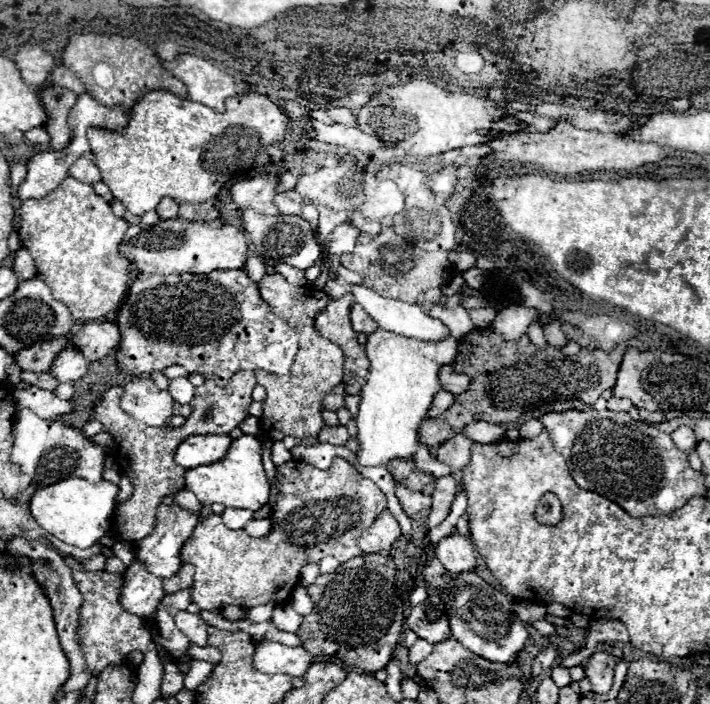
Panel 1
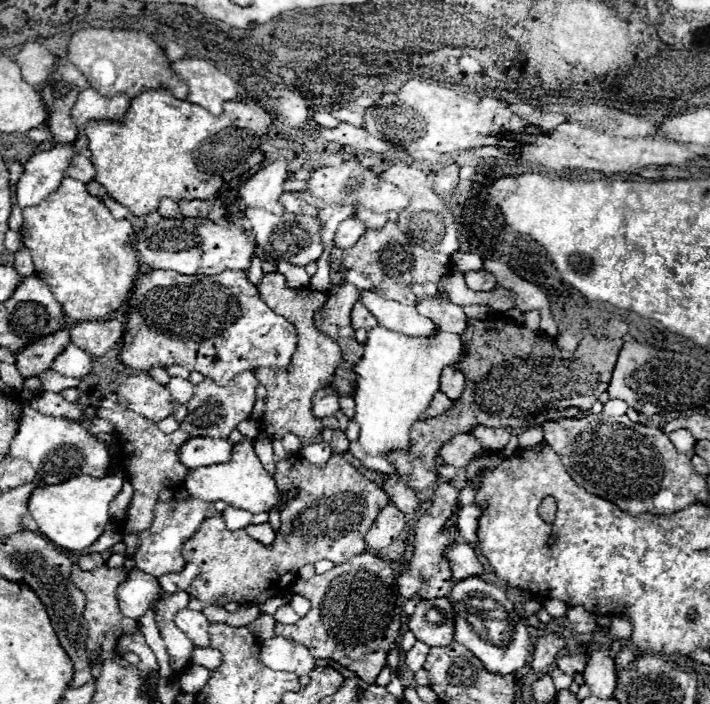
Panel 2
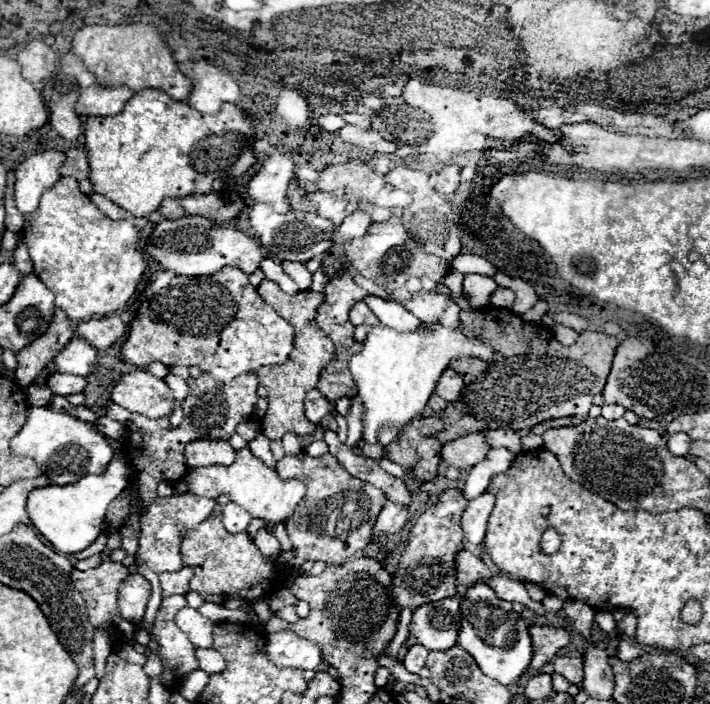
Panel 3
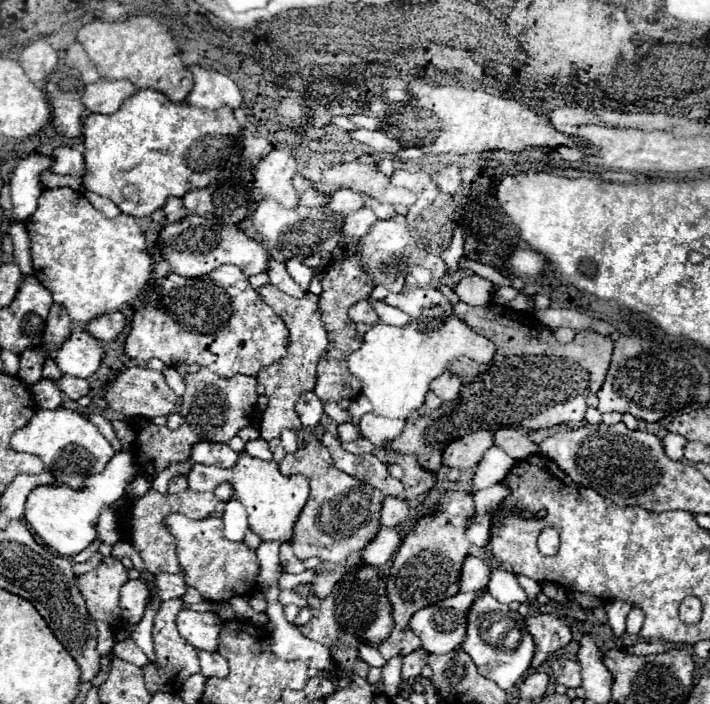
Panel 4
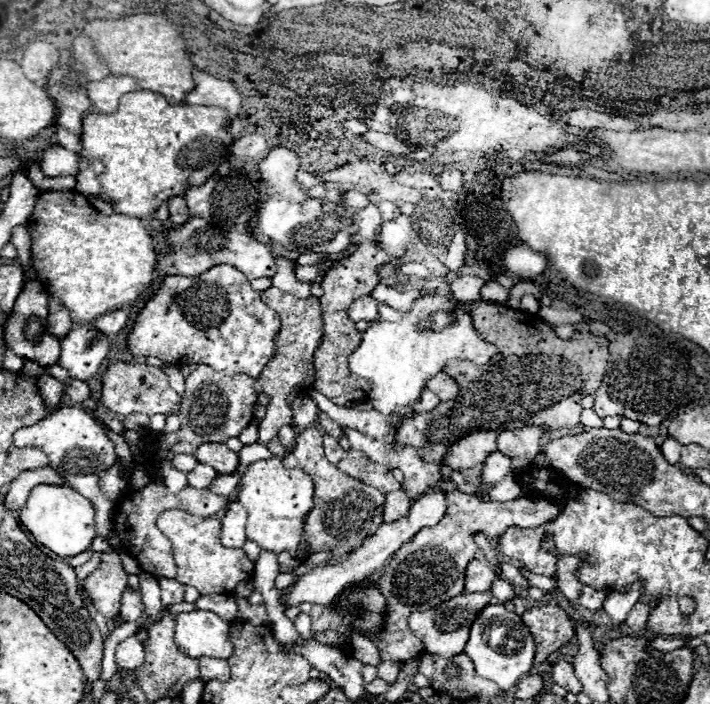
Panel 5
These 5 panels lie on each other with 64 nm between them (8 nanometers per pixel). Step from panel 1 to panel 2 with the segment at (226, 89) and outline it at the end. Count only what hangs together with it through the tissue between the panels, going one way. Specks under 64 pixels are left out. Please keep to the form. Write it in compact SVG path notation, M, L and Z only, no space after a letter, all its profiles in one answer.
M182 58L182 60L172 62L172 68L182 80L186 80L186 84L190 88L186 100L192 104L198 104L202 108L208 108L212 114L222 114L222 104L226 100L238 98L238 84L226 72L218 70L212 62L208 62L204 58Z

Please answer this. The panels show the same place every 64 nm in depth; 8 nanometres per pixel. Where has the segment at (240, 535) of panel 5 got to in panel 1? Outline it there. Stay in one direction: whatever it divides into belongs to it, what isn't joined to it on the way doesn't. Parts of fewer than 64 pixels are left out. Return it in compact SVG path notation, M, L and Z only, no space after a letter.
M226 508L222 512L222 520L230 530L244 528L252 518L254 518L254 512L246 510L246 508Z

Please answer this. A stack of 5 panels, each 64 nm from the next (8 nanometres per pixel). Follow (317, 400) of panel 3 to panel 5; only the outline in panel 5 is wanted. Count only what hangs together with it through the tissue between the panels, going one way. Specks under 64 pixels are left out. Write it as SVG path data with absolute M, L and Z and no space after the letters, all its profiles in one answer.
M304 394L292 402L292 412L294 412L294 424L298 428L306 428L308 424L316 422L320 410L318 410L318 404L308 394Z

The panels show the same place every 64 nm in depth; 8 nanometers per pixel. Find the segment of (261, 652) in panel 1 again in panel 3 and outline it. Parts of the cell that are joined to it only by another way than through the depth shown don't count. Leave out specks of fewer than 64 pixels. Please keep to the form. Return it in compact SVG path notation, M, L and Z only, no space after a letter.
M292 632L270 634L266 640L268 658L282 668L300 668L300 670L316 670L322 662L320 650L310 640L298 638Z

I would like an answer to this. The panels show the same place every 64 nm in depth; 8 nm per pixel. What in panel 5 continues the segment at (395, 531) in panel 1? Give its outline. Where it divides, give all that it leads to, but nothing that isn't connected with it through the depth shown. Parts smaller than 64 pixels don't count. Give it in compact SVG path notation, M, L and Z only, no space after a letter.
M396 490L396 492L390 492L386 494L386 500L384 500L384 522L394 522L394 520L400 520L402 516L406 516L410 510L410 498L406 496L404 490Z

